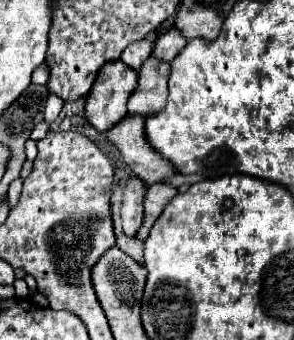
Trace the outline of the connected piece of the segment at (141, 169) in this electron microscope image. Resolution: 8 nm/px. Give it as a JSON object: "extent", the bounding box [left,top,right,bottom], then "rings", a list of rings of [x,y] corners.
{"extent":[106,116,178,184],"rings":[[[126,116],[112,130],[108,130],[106,136],[120,150],[122,160],[130,166],[130,170],[146,180],[146,184],[156,184],[178,174],[170,168],[168,160],[162,160],[162,156],[146,144],[144,120],[140,116]]]}

